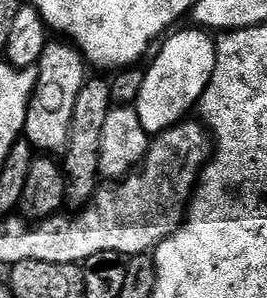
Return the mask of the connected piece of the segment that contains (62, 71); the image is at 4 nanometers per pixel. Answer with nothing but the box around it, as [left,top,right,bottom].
[23,41,86,153]

